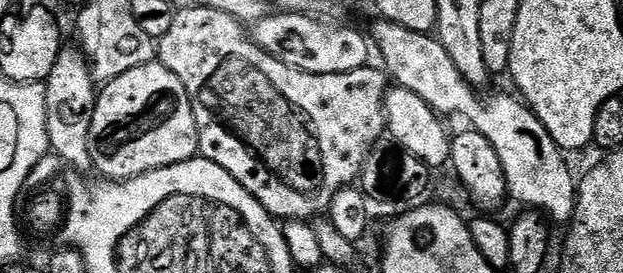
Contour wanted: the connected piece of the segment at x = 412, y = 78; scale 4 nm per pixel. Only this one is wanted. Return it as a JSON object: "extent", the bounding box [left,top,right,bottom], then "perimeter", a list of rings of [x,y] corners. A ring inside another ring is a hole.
{"extent":[371,19,577,225],"perimeter":[[[378,19],[376,23],[371,40],[376,51],[377,48],[381,51],[380,63],[392,83],[396,87],[411,90],[411,94],[419,94],[419,98],[423,98],[423,102],[427,102],[427,106],[431,106],[442,117],[462,116],[470,120],[476,132],[483,134],[483,138],[487,138],[487,142],[499,150],[499,162],[503,162],[509,196],[526,204],[523,205],[526,209],[544,214],[554,225],[568,225],[577,208],[575,176],[573,180],[565,165],[566,153],[557,147],[551,134],[547,134],[543,122],[539,122],[528,104],[516,95],[485,96],[472,88],[463,74],[459,74],[455,62],[451,62],[436,35],[407,30],[407,26],[399,26],[390,20]]]}

